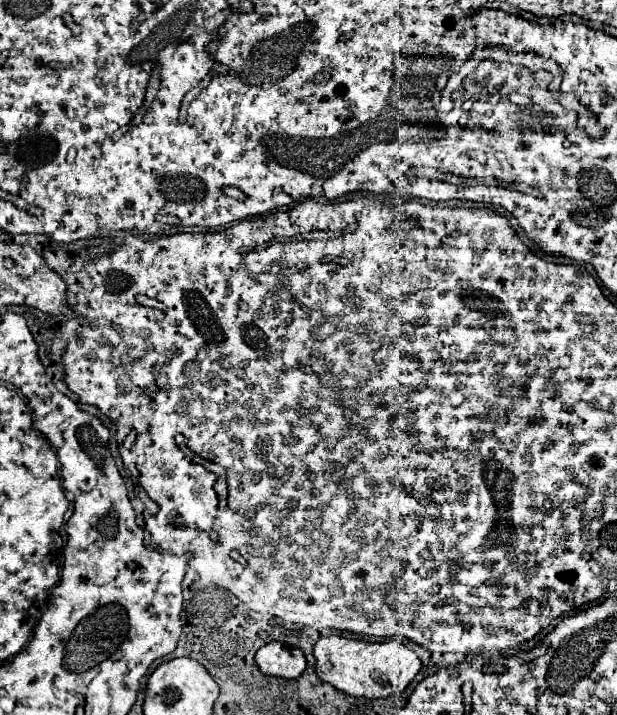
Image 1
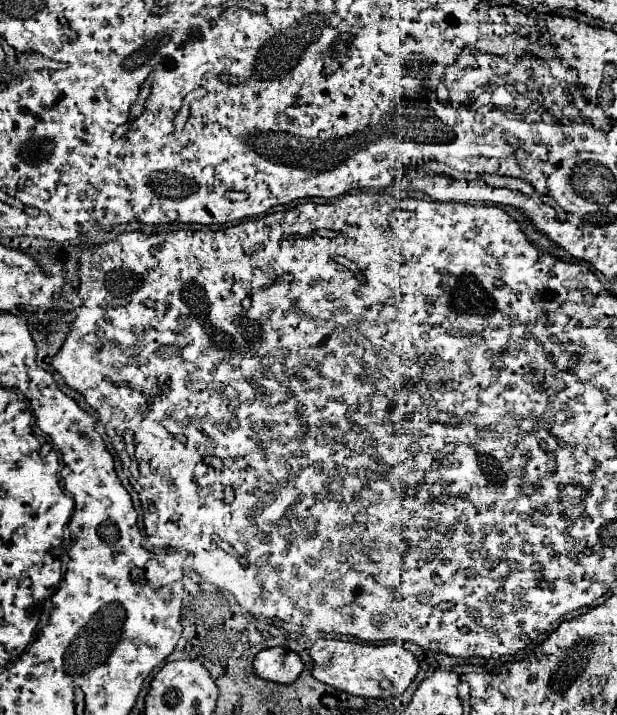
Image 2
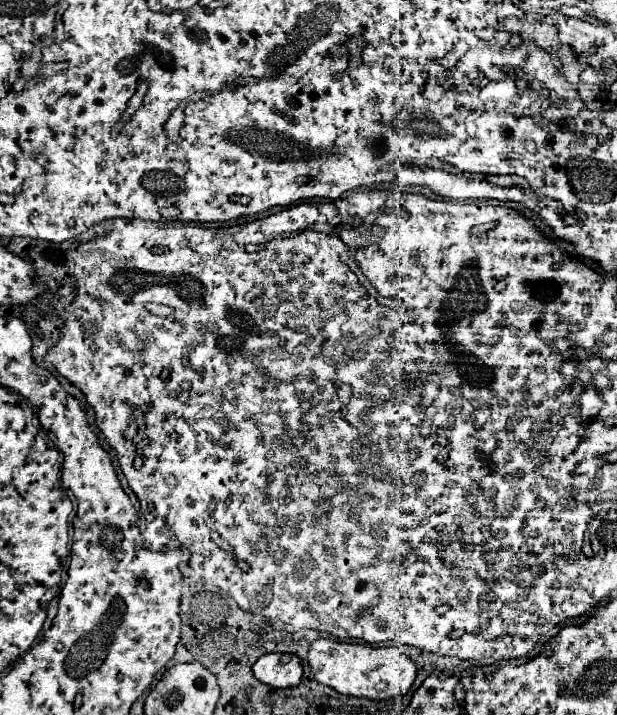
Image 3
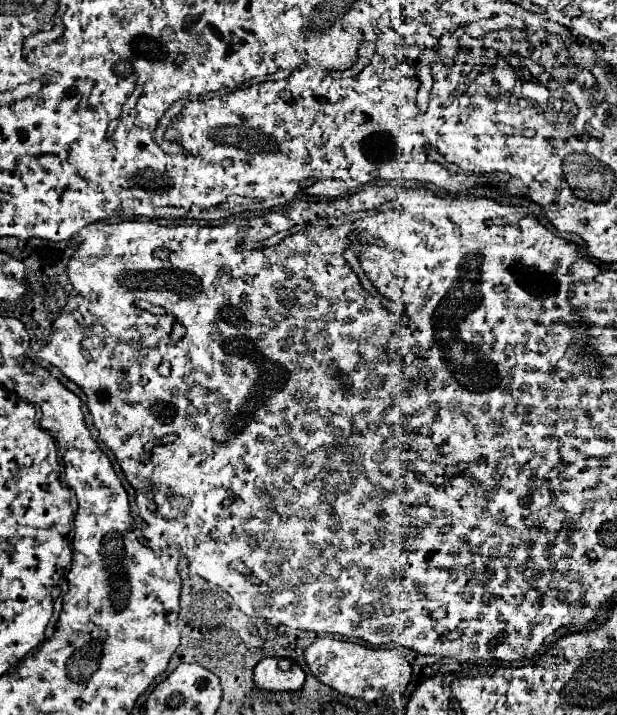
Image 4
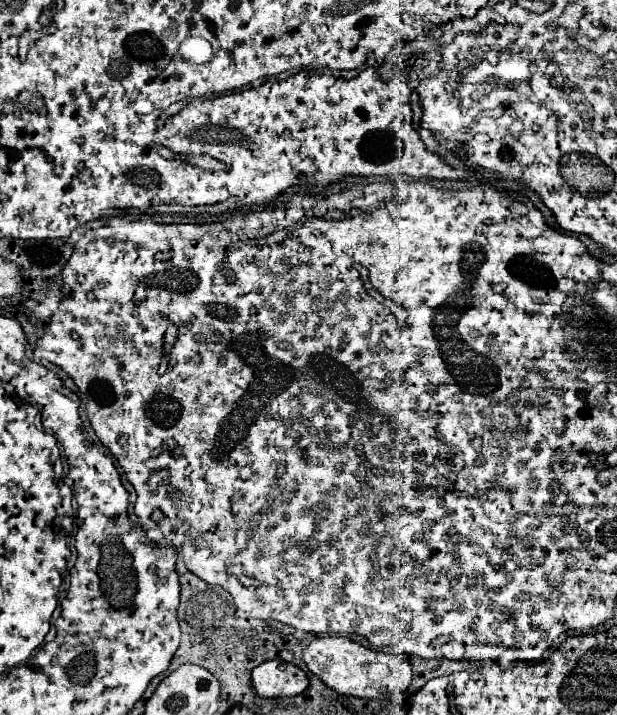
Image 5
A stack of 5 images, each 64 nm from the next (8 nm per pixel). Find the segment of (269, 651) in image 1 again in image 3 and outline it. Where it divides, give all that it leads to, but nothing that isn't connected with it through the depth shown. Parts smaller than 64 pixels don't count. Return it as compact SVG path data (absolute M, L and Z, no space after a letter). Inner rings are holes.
M272 652L272 654L262 654L252 670L254 676L274 688L292 688L298 686L302 680L302 666L300 666L300 658L298 656L290 656L286 662L282 662L284 654Z

